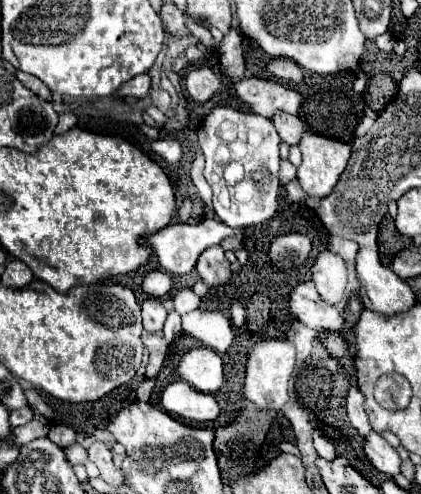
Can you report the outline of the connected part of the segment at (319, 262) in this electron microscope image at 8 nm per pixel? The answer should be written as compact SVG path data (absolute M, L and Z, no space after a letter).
M324 250L318 254L314 266L312 266L312 280L320 292L320 296L328 304L338 304L342 300L344 288L346 288L346 262L342 256Z

